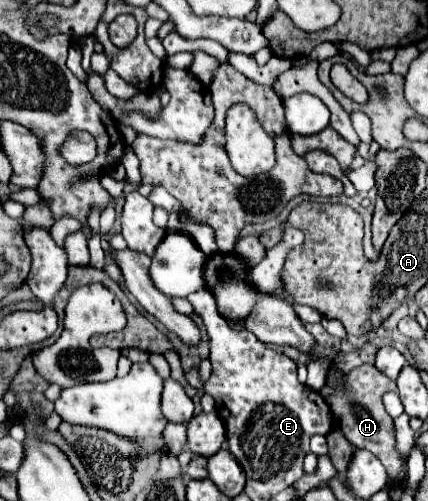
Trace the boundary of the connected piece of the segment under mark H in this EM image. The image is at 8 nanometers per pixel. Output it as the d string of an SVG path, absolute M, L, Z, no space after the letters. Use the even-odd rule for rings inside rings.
M362 364L354 370L350 370L346 374L346 382L350 386L350 394L340 394L340 396L332 396L328 400L330 410L334 414L340 414L340 430L344 432L346 440L350 444L354 444L356 448L364 448L370 450L386 468L388 478L398 478L406 458L398 452L396 448L396 430L394 430L394 420L390 418L390 414L384 410L382 404L382 394L396 390L396 382L390 380L388 376L384 376L380 370L376 370L372 364Z

